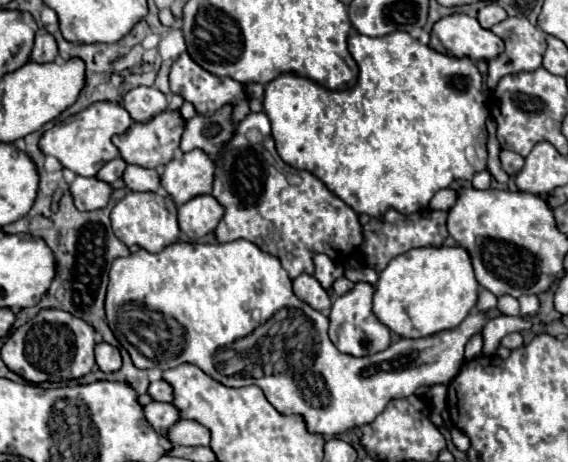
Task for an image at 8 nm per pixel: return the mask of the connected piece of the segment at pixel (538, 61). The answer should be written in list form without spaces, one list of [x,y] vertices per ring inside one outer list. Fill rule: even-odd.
[[[506,18],[490,30],[502,36],[506,50],[488,64],[488,88],[496,88],[496,82],[506,74],[534,72],[542,66],[546,32],[538,26],[532,26],[526,18]]]

